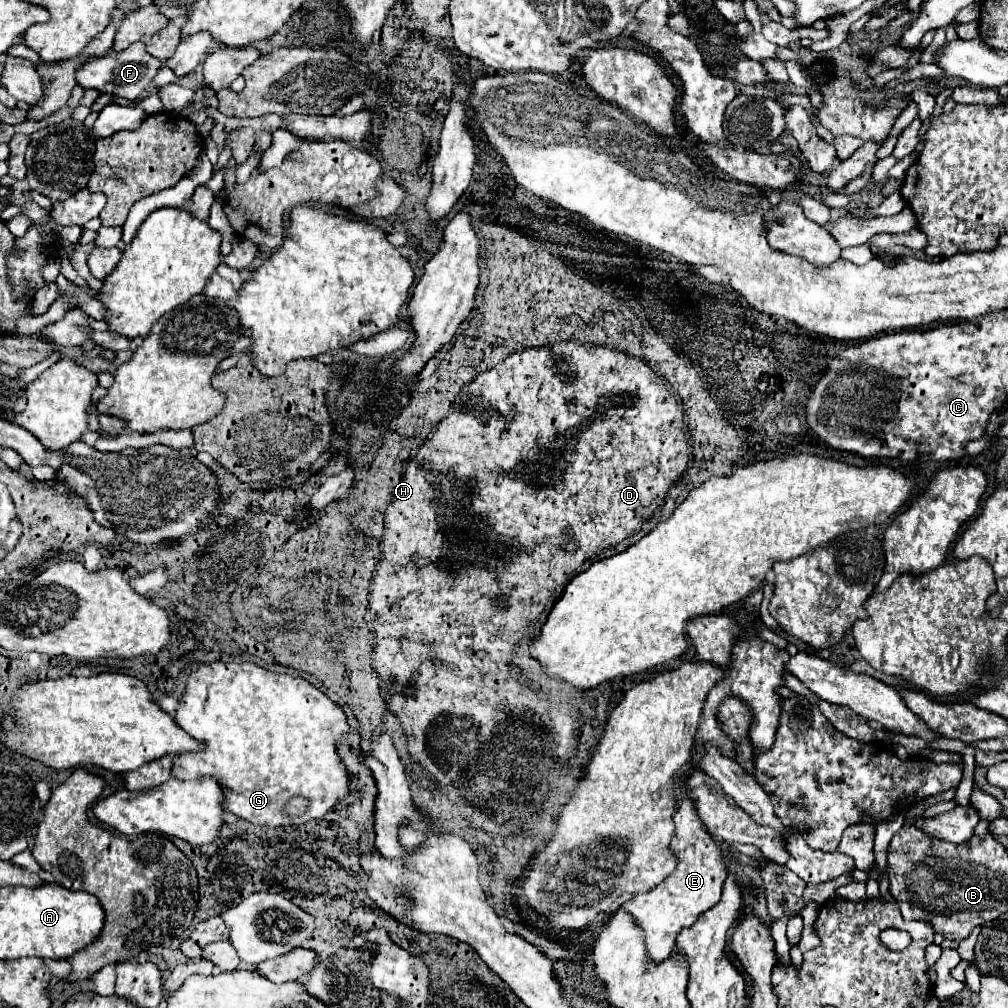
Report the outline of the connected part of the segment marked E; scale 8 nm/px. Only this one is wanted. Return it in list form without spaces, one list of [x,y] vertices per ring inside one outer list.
[[[689,794],[683,798],[673,820],[675,820],[675,838],[671,842],[671,848],[679,858],[677,868],[659,886],[643,894],[635,894],[631,900],[623,904],[623,908],[631,912],[637,924],[645,930],[647,952],[653,962],[669,958],[675,948],[675,938],[679,930],[691,926],[701,912],[709,910],[721,900],[723,884],[727,878],[725,852],[721,844],[715,842],[709,830],[703,826],[703,820],[699,818]]]

